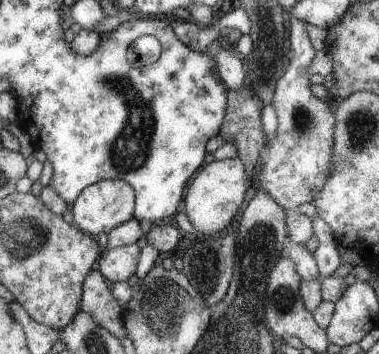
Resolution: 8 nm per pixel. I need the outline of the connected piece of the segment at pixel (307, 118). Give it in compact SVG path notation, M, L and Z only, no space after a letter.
M288 17L288 51L289 59L285 73L278 79L274 102L272 103L278 118L276 136L269 149L266 150L259 168L256 187L263 186L286 210L296 211L305 203L313 203L330 178L334 170L334 147L336 146L336 113L333 113L330 98L319 98L313 95L309 84L309 67L315 57L315 47L311 45L311 37L307 31L307 22L298 17Z

